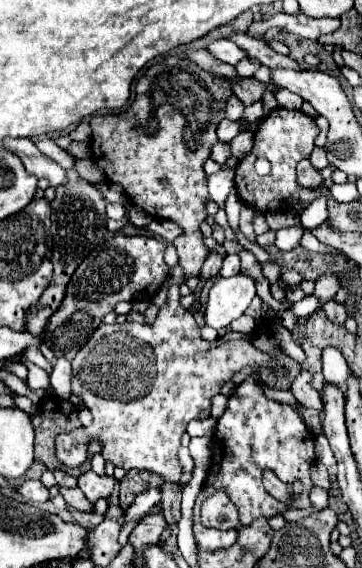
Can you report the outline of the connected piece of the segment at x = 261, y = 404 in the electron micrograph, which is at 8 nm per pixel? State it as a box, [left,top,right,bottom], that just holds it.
[195,375,315,551]

